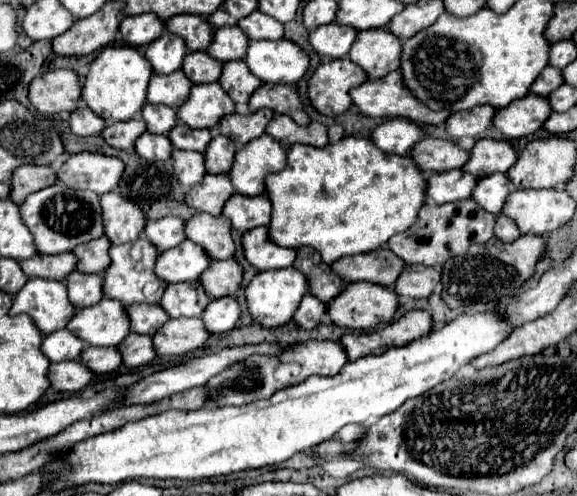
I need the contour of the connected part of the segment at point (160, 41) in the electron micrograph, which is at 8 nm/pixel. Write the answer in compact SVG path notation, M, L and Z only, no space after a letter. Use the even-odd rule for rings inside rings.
M169 32L159 36L145 48L145 58L151 62L155 74L171 74L179 70L185 54L187 54L185 42Z

